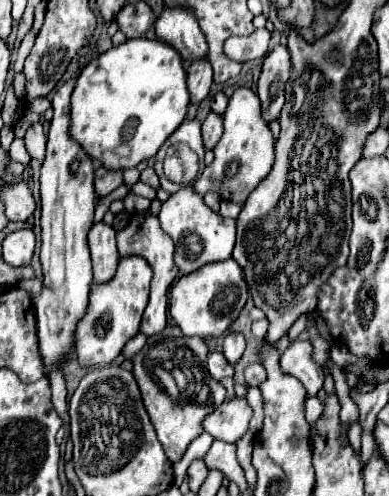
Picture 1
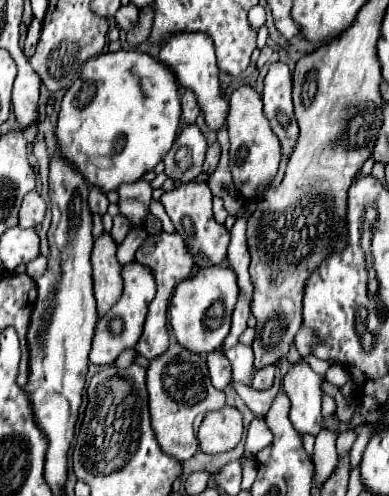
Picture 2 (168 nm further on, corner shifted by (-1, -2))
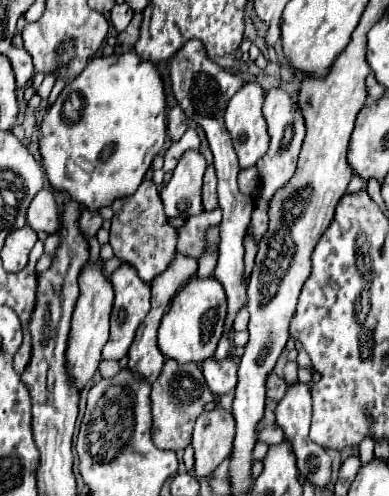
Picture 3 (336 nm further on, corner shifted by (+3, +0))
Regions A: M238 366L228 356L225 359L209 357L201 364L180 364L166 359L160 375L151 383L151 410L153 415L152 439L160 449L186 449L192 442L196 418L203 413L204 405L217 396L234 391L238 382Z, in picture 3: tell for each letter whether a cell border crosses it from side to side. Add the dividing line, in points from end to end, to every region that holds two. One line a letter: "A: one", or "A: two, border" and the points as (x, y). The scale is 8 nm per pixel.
A: two, border (201, 364), (204, 380), (216, 396)

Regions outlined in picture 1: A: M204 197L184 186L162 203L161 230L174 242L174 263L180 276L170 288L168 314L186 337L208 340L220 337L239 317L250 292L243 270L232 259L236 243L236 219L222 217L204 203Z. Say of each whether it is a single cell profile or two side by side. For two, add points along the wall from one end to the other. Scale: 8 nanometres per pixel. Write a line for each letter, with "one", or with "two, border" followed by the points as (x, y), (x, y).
A: two, border (231, 258), (203, 264), (186, 274), (180, 274)

